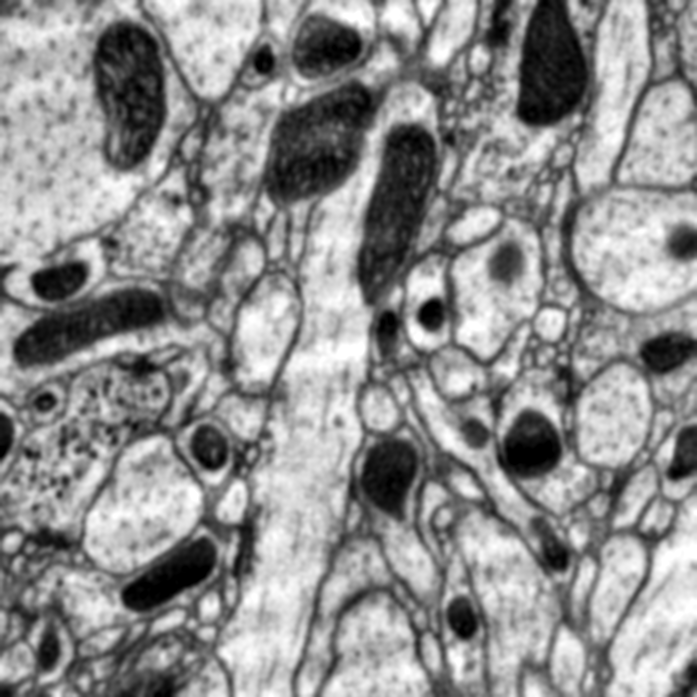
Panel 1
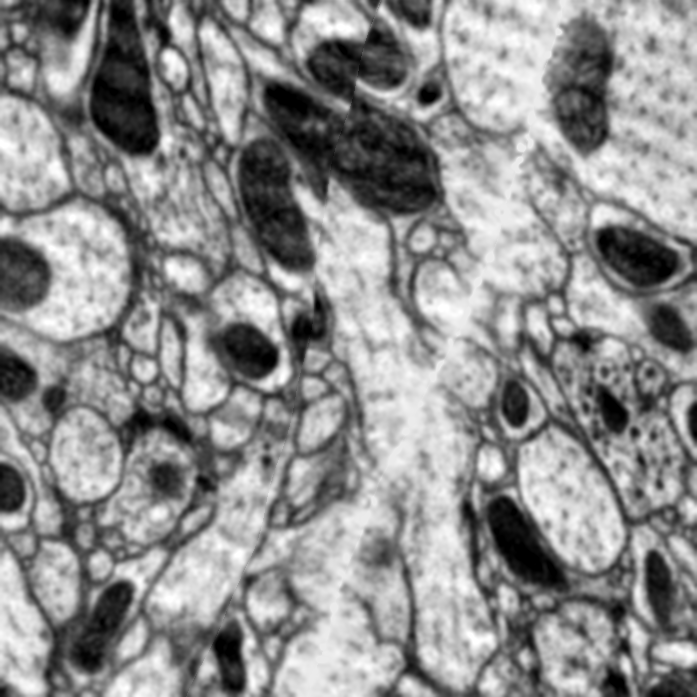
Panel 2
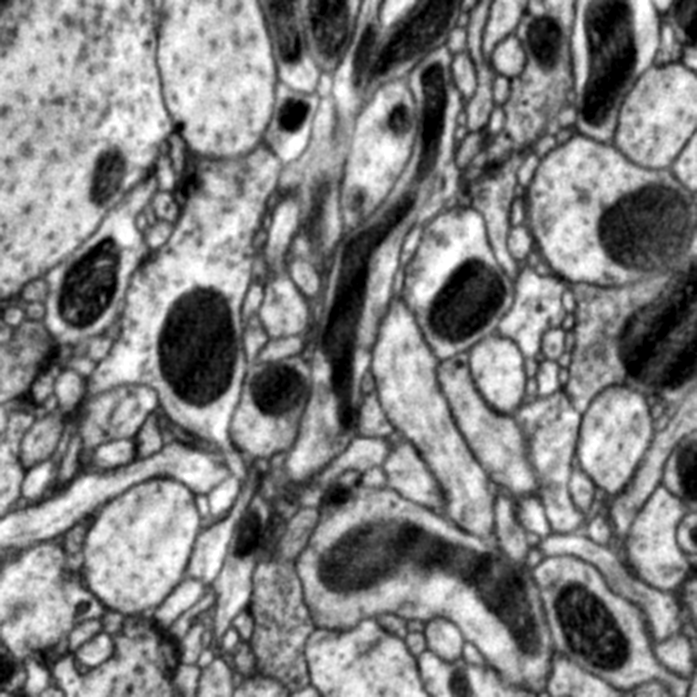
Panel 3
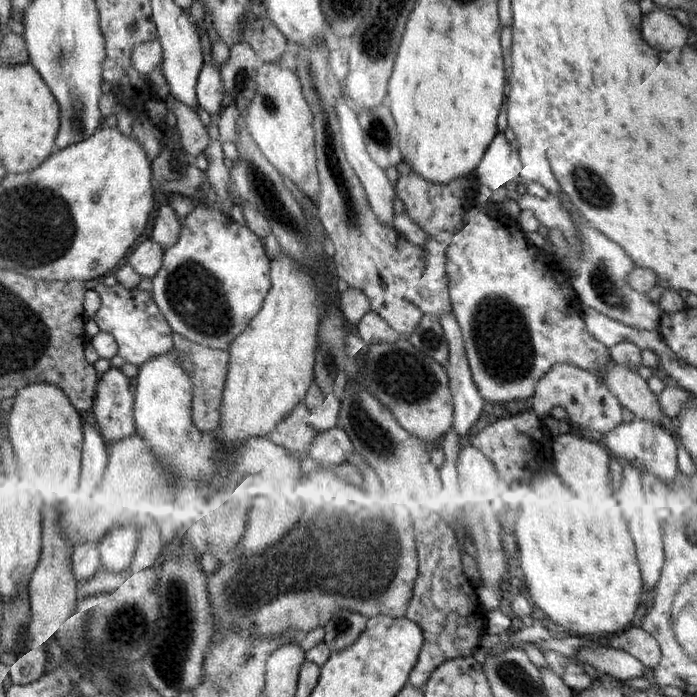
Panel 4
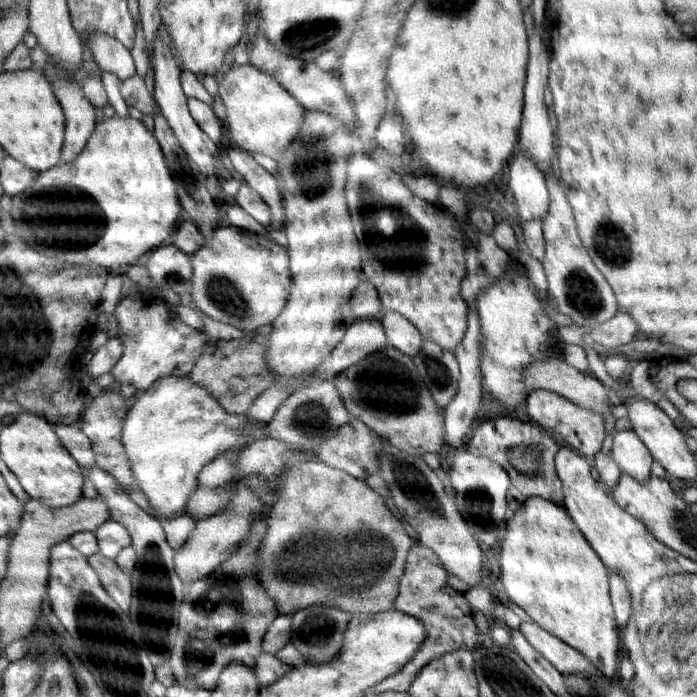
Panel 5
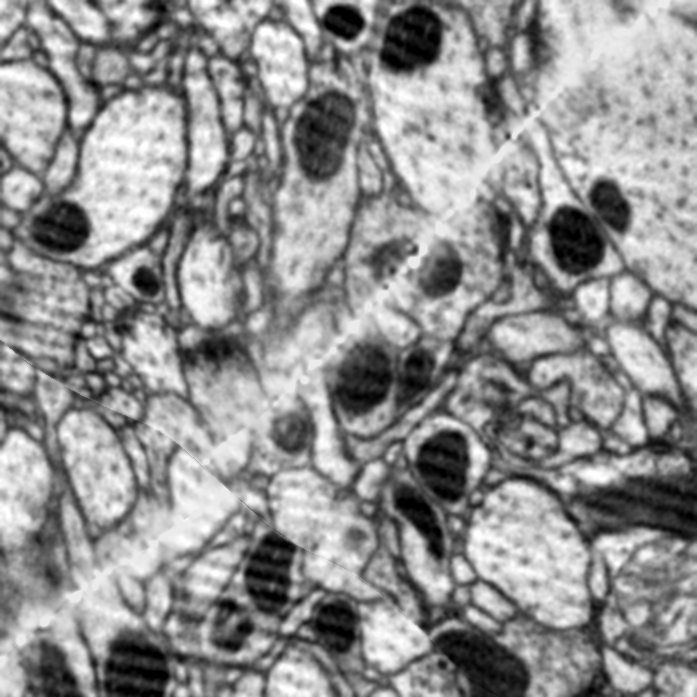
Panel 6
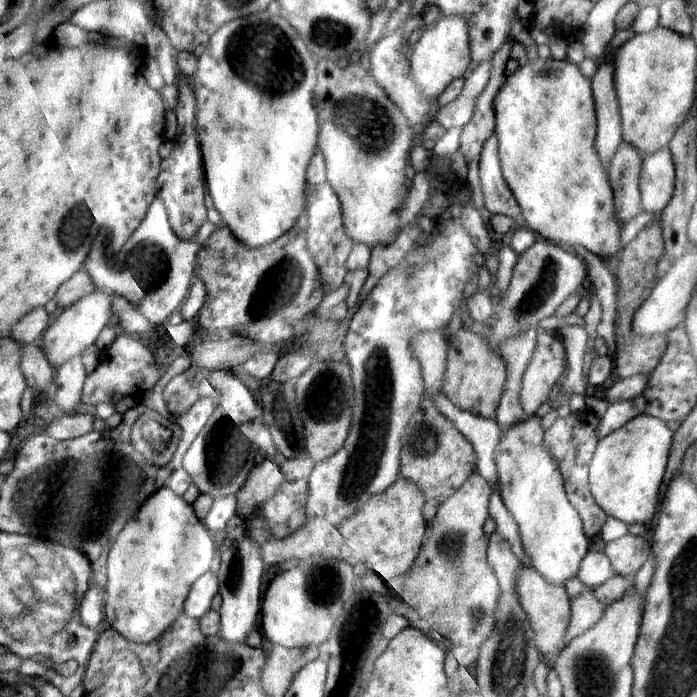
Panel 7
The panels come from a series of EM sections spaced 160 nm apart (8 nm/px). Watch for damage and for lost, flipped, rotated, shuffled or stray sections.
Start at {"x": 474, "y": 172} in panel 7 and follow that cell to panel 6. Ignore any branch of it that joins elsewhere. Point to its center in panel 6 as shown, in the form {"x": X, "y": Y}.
{"x": 232, "y": 83}

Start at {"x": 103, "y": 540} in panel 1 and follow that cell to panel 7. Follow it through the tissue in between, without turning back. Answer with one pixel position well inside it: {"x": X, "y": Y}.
{"x": 151, "y": 566}

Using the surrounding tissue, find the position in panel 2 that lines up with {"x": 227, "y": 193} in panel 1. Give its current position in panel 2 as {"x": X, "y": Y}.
{"x": 480, "y": 191}

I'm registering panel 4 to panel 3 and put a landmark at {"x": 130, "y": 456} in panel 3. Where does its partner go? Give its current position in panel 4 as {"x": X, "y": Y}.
{"x": 573, "y": 447}

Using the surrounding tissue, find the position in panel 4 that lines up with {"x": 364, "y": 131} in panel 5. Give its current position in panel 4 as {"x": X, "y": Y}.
{"x": 355, "y": 144}

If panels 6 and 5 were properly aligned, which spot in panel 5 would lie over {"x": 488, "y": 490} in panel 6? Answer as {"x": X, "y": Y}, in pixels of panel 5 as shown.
{"x": 512, "y": 520}

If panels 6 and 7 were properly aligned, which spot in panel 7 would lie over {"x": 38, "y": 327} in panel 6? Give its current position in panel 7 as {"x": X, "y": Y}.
{"x": 649, "y": 347}

